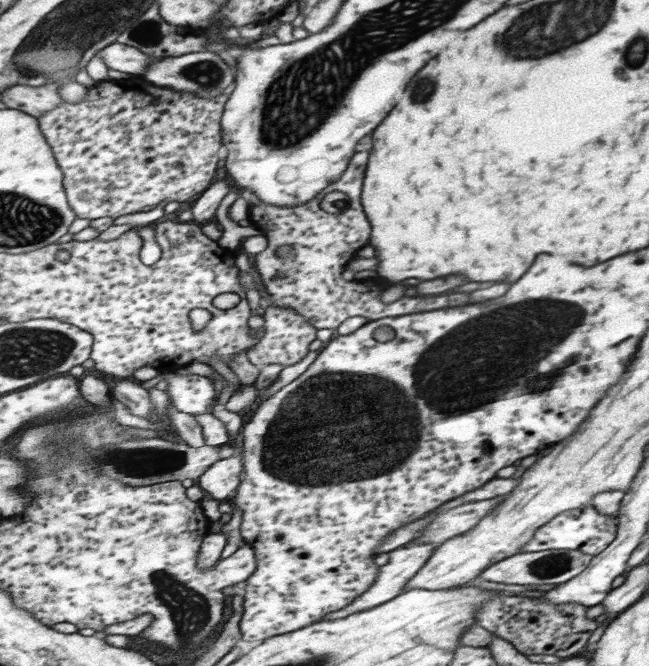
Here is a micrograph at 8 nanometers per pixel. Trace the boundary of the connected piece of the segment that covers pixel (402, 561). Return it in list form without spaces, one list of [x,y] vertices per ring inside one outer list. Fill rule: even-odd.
[[[411,541],[389,551],[387,563],[379,567],[378,578],[373,580],[371,586],[367,587],[367,590],[363,592],[363,594],[359,595],[358,598],[355,598],[354,602],[343,607],[343,610],[333,611],[331,614],[323,615],[323,619],[319,619],[319,622],[325,622],[325,620],[337,620],[339,618],[344,619],[346,616],[349,616],[349,614],[353,614],[353,612],[361,612],[379,606],[380,604],[395,598],[395,596],[401,593],[403,586],[413,578],[413,574],[415,574],[415,572],[425,564],[425,561],[429,558],[429,555],[431,555],[434,548],[435,545],[433,544],[419,544],[419,542]]]

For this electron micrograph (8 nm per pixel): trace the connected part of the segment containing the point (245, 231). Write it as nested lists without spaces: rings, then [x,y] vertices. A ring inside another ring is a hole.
[[[233,190],[233,192],[229,192],[229,194],[221,200],[219,210],[217,210],[217,214],[215,214],[216,222],[221,226],[223,232],[223,234],[221,234],[221,238],[216,241],[217,245],[219,246],[219,244],[221,244],[221,248],[225,248],[225,250],[229,250],[232,253],[239,248],[243,239],[255,235],[266,236],[265,231],[261,230],[257,226],[239,226],[237,223],[228,218],[227,212],[231,205],[238,199],[237,197],[238,195],[235,193],[235,190]]]

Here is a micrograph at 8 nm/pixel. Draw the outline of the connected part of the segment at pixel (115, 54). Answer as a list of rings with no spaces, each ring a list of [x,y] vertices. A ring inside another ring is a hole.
[[[115,41],[113,44],[99,51],[96,56],[101,56],[111,70],[118,70],[133,76],[144,75],[151,58],[143,52],[139,52],[133,46],[123,46]]]

